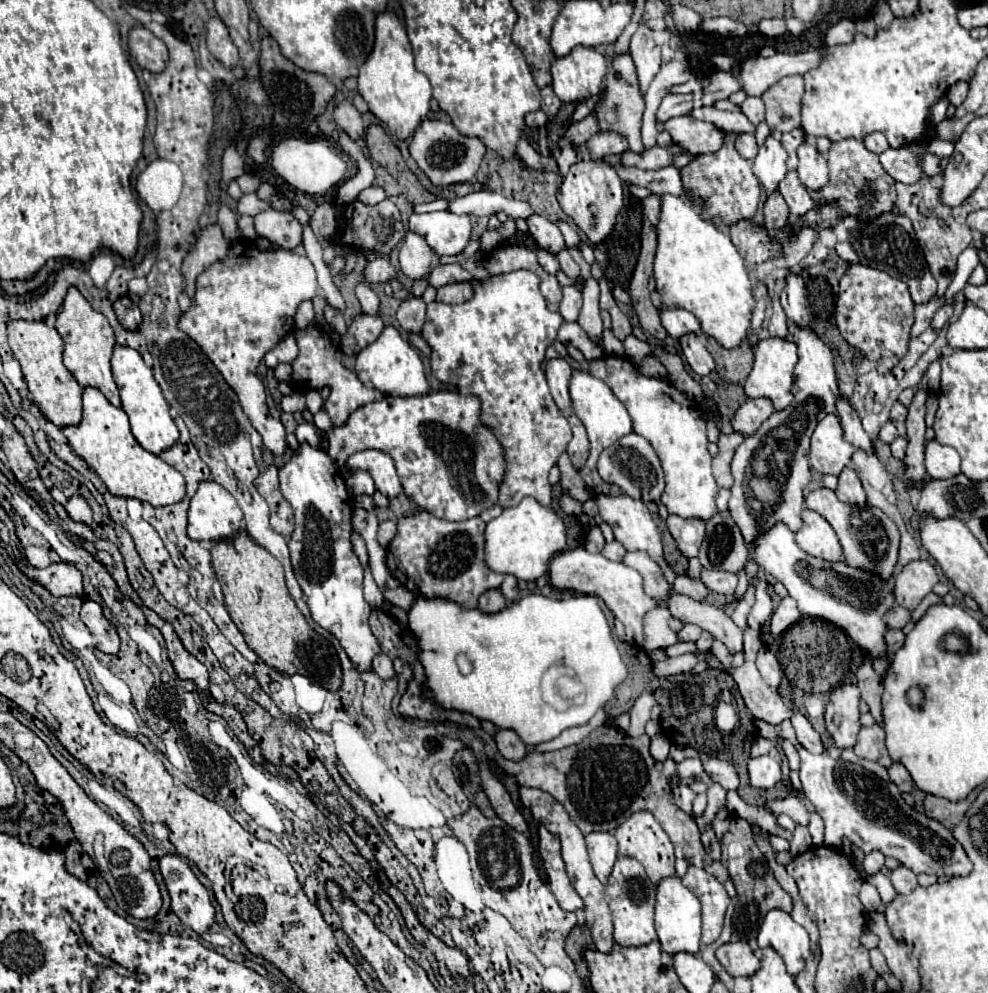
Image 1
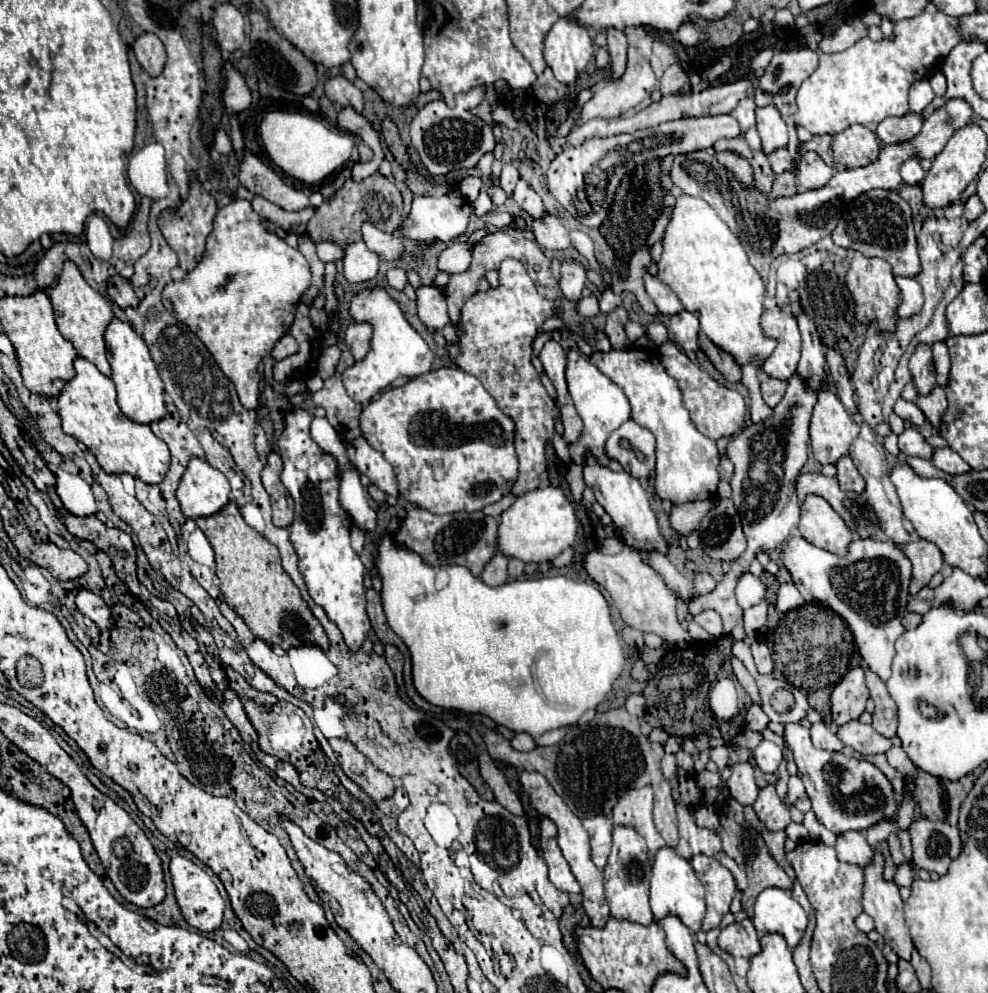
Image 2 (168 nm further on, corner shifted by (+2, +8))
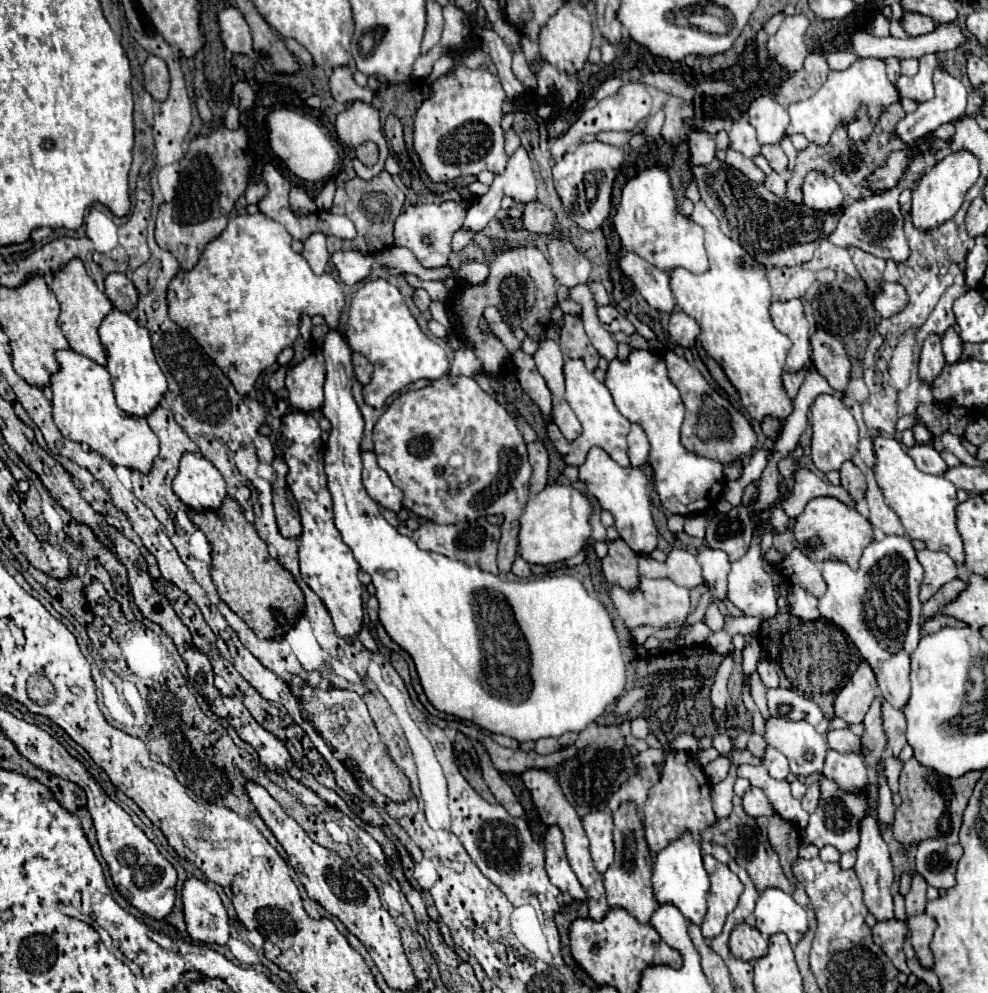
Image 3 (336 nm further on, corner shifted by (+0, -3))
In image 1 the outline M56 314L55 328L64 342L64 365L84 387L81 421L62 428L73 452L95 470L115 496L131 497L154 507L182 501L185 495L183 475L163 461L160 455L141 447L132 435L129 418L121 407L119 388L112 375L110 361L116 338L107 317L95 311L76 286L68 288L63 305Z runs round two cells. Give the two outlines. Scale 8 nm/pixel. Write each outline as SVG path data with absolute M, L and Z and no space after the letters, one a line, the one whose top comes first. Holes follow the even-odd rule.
M76 286L68 288L63 305L56 314L55 328L64 342L62 359L65 367L81 387L95 387L112 405L121 407L119 388L113 379L110 363L116 338L107 317L95 311Z
M85 387L82 394L82 416L77 425L62 428L75 454L95 470L103 484L115 496L131 497L154 507L176 504L185 495L183 475L139 445L132 435L129 418L122 407L115 407L95 387Z

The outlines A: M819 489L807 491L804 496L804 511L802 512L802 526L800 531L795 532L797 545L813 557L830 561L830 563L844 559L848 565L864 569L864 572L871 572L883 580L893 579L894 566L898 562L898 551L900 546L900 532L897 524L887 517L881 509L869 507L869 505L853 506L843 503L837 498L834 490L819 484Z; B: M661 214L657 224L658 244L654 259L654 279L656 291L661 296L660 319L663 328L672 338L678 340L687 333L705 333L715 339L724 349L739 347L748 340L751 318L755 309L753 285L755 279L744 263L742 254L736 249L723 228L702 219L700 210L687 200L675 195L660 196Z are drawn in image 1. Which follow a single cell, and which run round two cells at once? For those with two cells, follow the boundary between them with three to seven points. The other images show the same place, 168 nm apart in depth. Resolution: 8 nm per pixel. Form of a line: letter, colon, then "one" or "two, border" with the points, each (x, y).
A: two, border (805, 507), (816, 510), (828, 522), (840, 542), (843, 558)
B: two, border (662, 304), (688, 310), (698, 321), (702, 332)

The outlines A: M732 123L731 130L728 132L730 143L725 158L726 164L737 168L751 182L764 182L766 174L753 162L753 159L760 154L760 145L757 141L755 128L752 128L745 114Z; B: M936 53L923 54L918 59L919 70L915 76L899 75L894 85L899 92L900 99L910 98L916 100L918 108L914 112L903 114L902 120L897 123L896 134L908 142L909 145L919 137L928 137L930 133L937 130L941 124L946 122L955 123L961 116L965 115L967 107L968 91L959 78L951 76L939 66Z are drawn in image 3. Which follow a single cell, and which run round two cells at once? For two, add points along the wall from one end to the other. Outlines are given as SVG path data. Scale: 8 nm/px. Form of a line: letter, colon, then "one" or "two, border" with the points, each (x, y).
A: two, border (729, 147), (740, 151), (752, 159)
B: two, border (938, 65), (934, 69), (931, 79), (933, 95), (930, 99), (918, 103)

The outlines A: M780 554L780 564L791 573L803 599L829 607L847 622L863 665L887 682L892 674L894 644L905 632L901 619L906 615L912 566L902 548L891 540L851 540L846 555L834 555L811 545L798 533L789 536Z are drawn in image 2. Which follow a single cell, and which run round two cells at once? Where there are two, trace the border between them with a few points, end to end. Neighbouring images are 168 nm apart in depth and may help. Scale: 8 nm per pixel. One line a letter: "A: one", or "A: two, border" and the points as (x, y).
A: one

